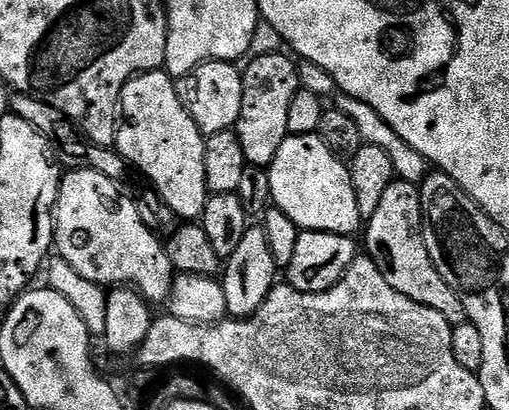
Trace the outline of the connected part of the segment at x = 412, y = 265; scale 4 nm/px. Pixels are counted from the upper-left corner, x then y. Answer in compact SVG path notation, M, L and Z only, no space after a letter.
M395 179L391 187L387 187L375 215L371 215L364 226L364 233L364 252L373 260L375 267L379 267L379 275L383 275L383 279L387 279L387 283L391 283L399 295L407 295L407 299L423 307L431 307L431 311L439 311L439 315L443 315L451 326L469 320L459 295L451 291L443 275L439 275L435 263L431 263L421 222L421 191L418 186Z

